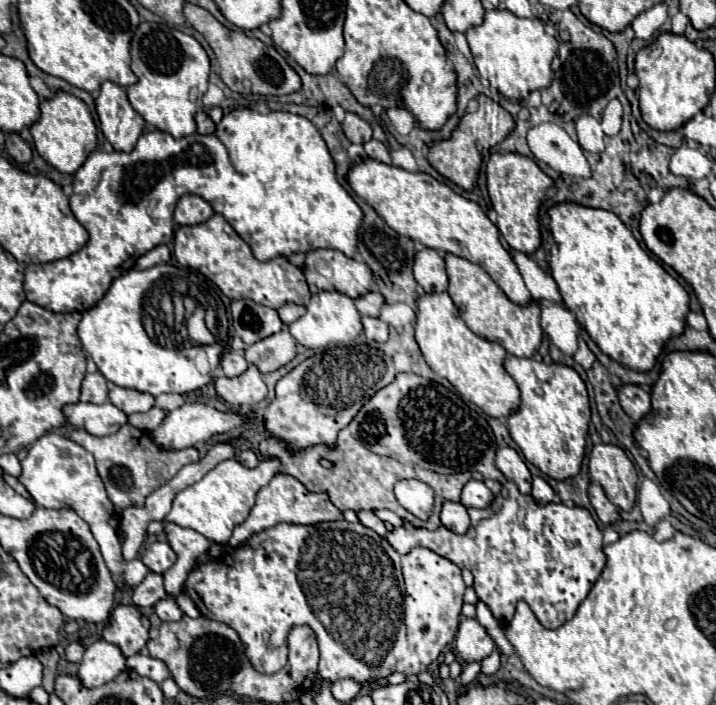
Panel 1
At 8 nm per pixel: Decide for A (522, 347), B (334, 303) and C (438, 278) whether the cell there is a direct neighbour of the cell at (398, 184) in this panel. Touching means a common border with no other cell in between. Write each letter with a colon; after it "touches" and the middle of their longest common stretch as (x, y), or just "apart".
A: touches (489, 276)
B: apart
C: touches (432, 249)

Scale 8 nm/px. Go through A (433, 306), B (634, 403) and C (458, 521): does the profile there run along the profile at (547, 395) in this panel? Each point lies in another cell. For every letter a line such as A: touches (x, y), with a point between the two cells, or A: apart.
A: touches (515, 384)
B: apart
C: apart

